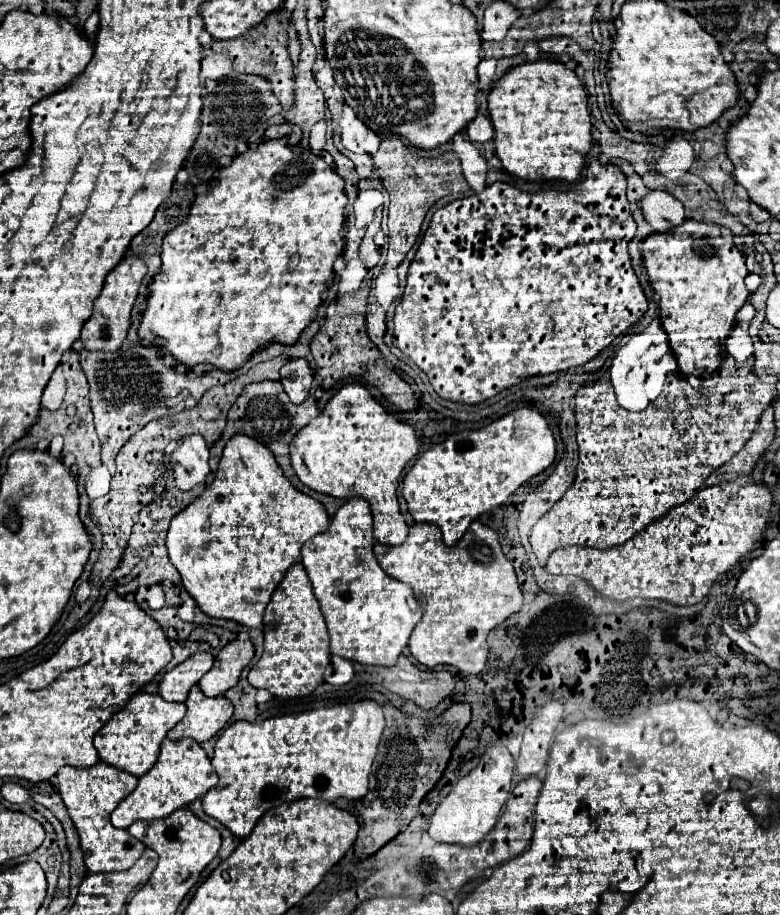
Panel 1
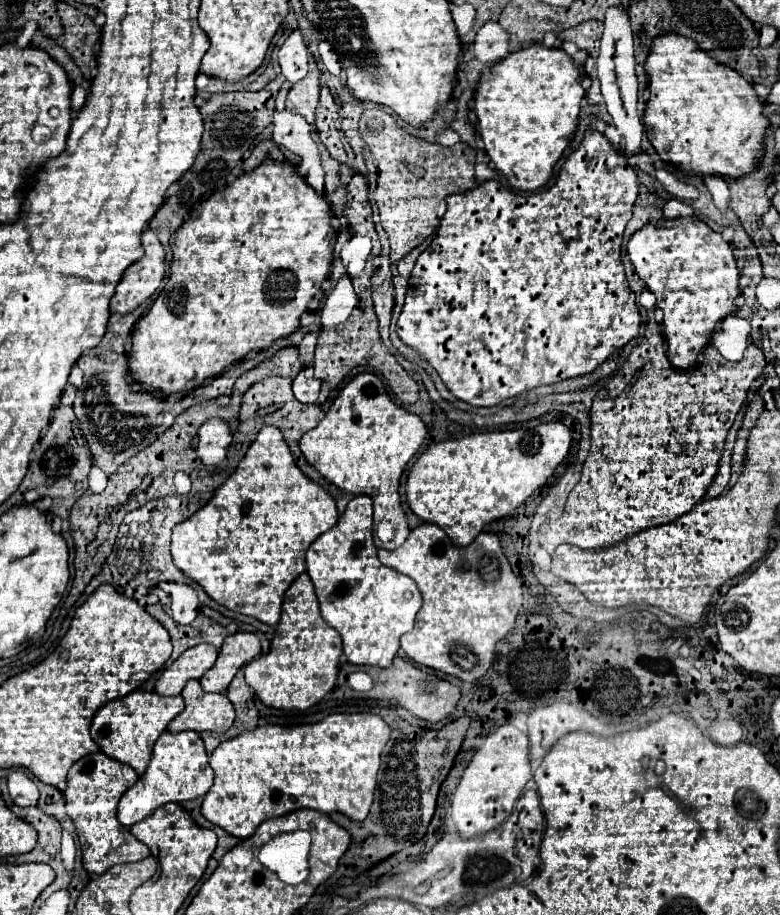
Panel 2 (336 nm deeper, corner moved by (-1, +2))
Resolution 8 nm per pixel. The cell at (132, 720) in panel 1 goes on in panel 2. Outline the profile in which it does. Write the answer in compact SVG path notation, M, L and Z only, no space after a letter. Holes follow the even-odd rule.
M134 690L126 698L112 700L104 704L92 720L92 738L98 742L100 750L110 756L112 760L118 760L122 764L132 766L140 776L146 772L152 756L154 742L158 736L166 730L166 726L184 710L182 696L160 696L156 692L146 690Z

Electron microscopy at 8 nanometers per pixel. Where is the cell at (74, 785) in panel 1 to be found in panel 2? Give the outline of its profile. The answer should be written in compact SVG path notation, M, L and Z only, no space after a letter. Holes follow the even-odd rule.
M102 752L88 754L70 768L64 798L66 798L68 816L76 824L76 832L82 848L82 864L86 872L102 874L116 864L130 864L150 856L148 846L136 840L116 818L118 800L130 786L134 786L136 780L138 774L134 772L134 768L120 764Z

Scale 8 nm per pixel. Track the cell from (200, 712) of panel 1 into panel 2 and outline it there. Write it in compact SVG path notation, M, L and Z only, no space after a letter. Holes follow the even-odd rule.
M190 680L182 690L182 698L186 708L168 724L168 732L176 734L182 730L210 730L220 734L232 726L234 708L226 694L208 694L202 690L198 680Z

